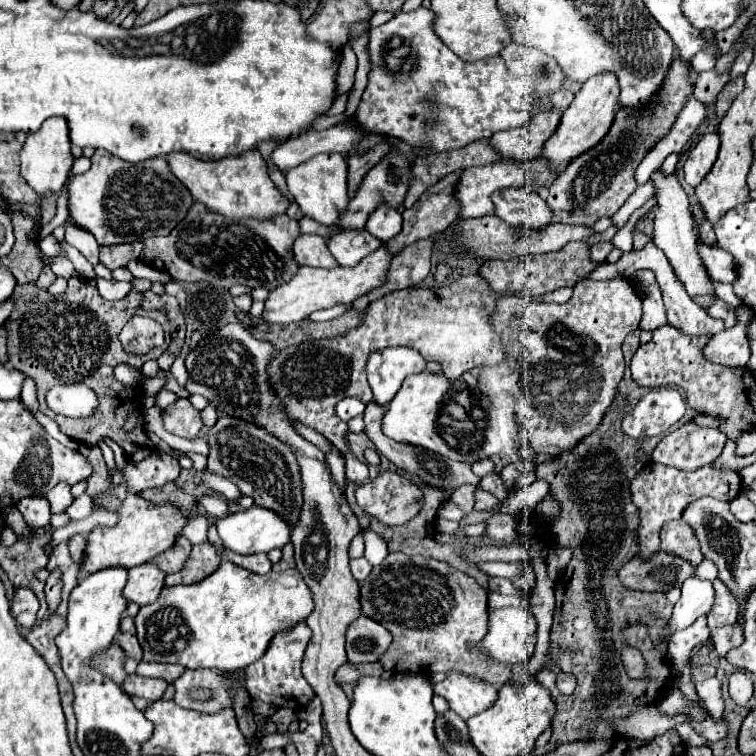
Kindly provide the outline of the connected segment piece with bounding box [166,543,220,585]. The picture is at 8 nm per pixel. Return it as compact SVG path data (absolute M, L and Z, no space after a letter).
M210 543L194 545L186 565L178 573L168 575L166 585L194 585L194 583L200 583L210 573L214 573L218 565L220 565L220 555L216 553L216 549Z

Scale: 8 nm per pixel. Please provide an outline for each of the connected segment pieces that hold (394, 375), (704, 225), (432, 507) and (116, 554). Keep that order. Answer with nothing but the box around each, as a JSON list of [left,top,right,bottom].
[[366,347,426,405],[694,205,716,245],[368,485,488,589],[80,438,188,575]]

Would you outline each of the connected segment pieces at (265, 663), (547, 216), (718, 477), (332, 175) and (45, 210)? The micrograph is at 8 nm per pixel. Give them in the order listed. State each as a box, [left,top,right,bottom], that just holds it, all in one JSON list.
[[244,623,314,707],[492,189,554,229],[632,463,742,561],[286,153,348,225],[40,197,56,223]]

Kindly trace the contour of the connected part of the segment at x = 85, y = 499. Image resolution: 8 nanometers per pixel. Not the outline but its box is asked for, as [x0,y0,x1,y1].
[66,493,93,519]

